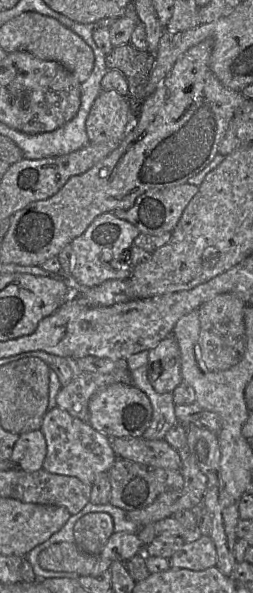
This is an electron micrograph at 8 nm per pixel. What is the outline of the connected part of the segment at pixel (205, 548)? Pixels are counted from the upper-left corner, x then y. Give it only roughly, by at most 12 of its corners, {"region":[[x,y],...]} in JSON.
{"region":[[210,535],[187,538],[169,562],[172,568],[216,566]]}

